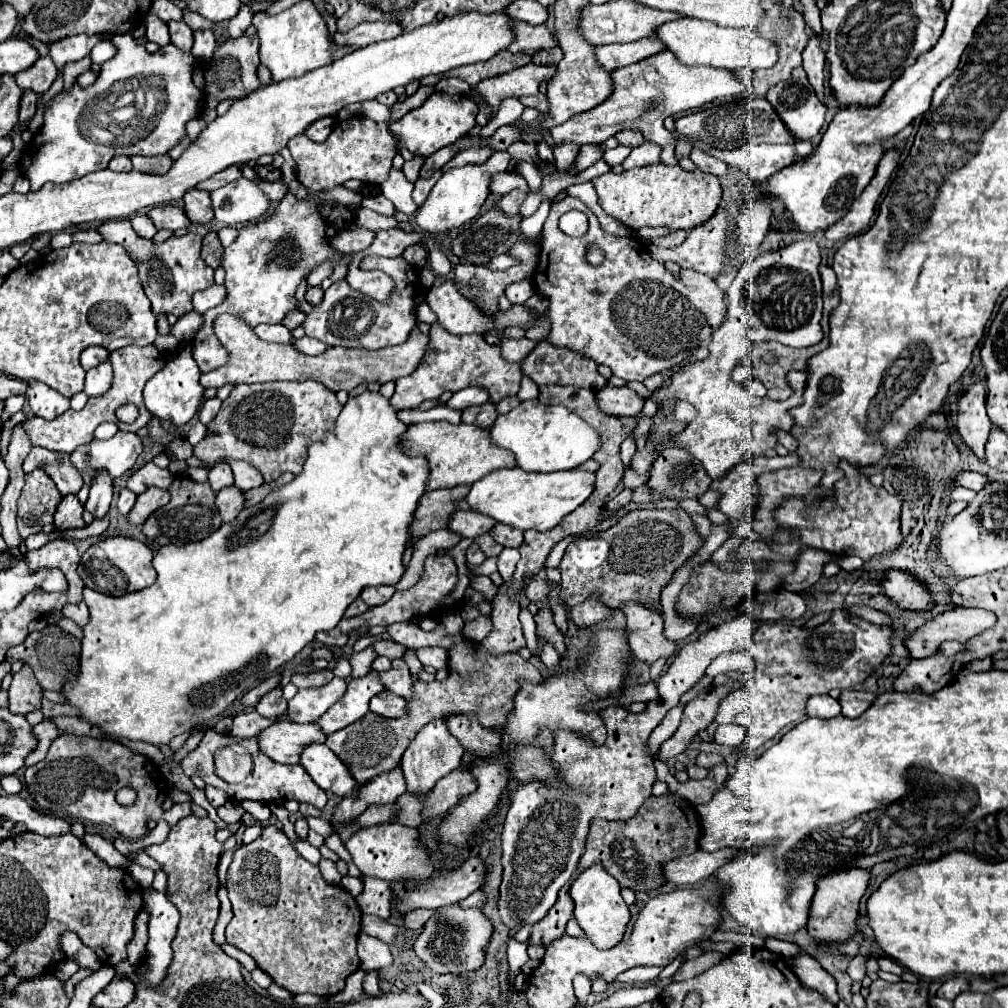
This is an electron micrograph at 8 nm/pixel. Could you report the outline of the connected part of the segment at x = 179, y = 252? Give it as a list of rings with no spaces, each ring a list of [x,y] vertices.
[[[128,218],[104,222],[98,228],[98,232],[104,236],[106,242],[122,244],[138,260],[140,280],[146,290],[146,296],[152,302],[154,314],[162,312],[162,314],[174,314],[180,318],[180,316],[192,312],[192,294],[214,284],[214,270],[208,268],[200,258],[200,246],[202,246],[200,234],[188,232],[184,236],[172,236],[162,244],[154,244],[152,240],[140,238],[132,230]]]

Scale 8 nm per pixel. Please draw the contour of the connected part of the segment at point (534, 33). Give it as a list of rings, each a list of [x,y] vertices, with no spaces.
[[[516,20],[514,24],[514,42],[508,46],[508,50],[512,50],[514,54],[518,52],[540,52],[546,48],[554,48],[558,46],[556,38],[552,36],[552,32],[548,32],[548,28],[542,26],[530,26],[526,22]]]

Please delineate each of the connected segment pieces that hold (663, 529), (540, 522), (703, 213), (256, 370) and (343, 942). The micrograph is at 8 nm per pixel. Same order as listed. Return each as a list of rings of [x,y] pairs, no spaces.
[[[634,510],[628,512],[616,526],[600,532],[594,538],[582,538],[578,542],[572,542],[560,562],[562,570],[562,600],[568,606],[576,606],[578,602],[584,602],[590,598],[590,594],[596,594],[602,598],[606,606],[620,608],[622,602],[632,600],[638,602],[640,598],[660,598],[660,590],[664,584],[670,582],[672,574],[702,546],[700,536],[694,530],[694,524],[690,518],[684,518],[684,510]]]
[[[502,468],[474,482],[466,496],[466,502],[474,512],[482,512],[484,516],[494,518],[498,524],[544,532],[554,528],[566,514],[576,510],[592,494],[594,480],[596,476],[592,472],[580,470],[532,474],[520,468]]]
[[[652,164],[634,168],[622,174],[602,174],[592,180],[598,196],[600,206],[626,224],[628,228],[642,228],[642,226],[668,226],[672,230],[690,230],[706,222],[720,204],[720,182],[718,176],[706,174],[702,170],[686,172],[678,164]]]
[[[220,314],[214,322],[214,334],[230,350],[230,364],[222,366],[220,370],[202,374],[200,380],[202,380],[202,386],[206,388],[222,388],[228,382],[254,384],[254,382],[276,382],[276,380],[290,380],[290,382],[316,380],[334,392],[338,390],[350,392],[364,380],[366,382],[376,380],[384,384],[384,382],[412,374],[416,366],[420,364],[426,344],[428,344],[428,338],[422,332],[412,330],[404,344],[390,346],[390,348],[364,350],[364,348],[334,346],[320,356],[304,356],[288,344],[276,344],[276,342],[266,342],[258,338],[250,326],[242,326],[242,318],[238,318],[236,314]]]
[[[264,826],[262,834],[236,850],[228,868],[228,898],[234,908],[234,918],[226,928],[226,942],[250,954],[258,968],[262,968],[278,986],[296,994],[334,996],[346,986],[346,978],[358,970],[360,958],[356,954],[356,942],[360,934],[362,912],[354,896],[342,886],[328,884],[320,868],[304,860],[276,826]]]

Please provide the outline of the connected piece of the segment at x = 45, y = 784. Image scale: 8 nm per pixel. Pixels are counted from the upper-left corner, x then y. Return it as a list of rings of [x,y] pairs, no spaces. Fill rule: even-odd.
[[[62,734],[50,744],[46,758],[24,772],[24,784],[44,814],[74,816],[94,824],[112,826],[122,838],[138,840],[146,836],[148,818],[164,818],[170,826],[192,814],[192,802],[174,804],[168,812],[162,810],[166,798],[166,778],[146,756],[132,752],[120,742],[104,738],[78,738]],[[106,786],[106,788],[104,788]],[[122,786],[132,786],[138,792],[138,802],[120,806],[114,796]]]

